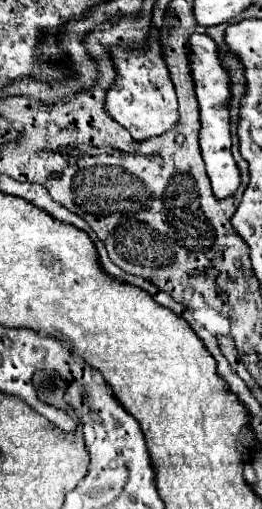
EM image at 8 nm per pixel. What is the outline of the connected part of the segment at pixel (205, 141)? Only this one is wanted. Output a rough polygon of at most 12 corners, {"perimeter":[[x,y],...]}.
{"perimeter":[[194,33],[200,149],[216,199],[240,187],[232,157],[230,71]]}

